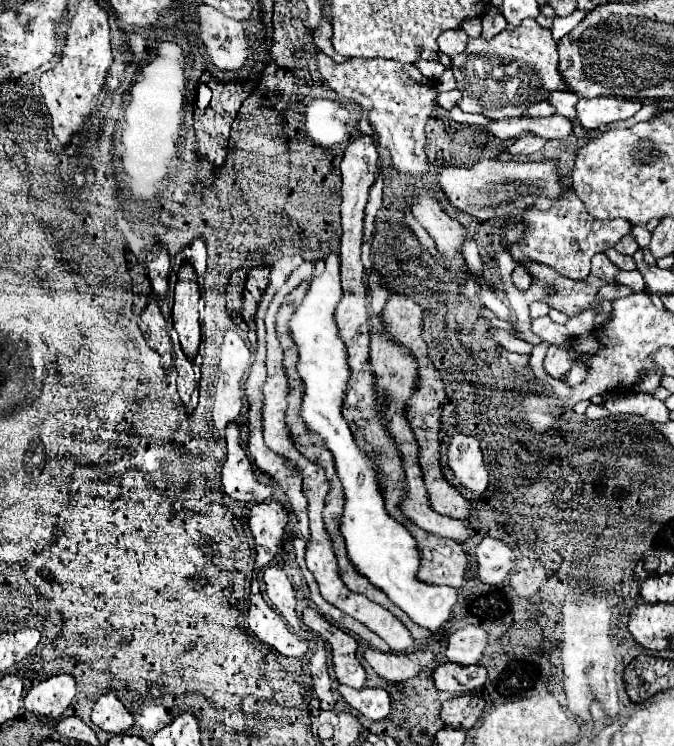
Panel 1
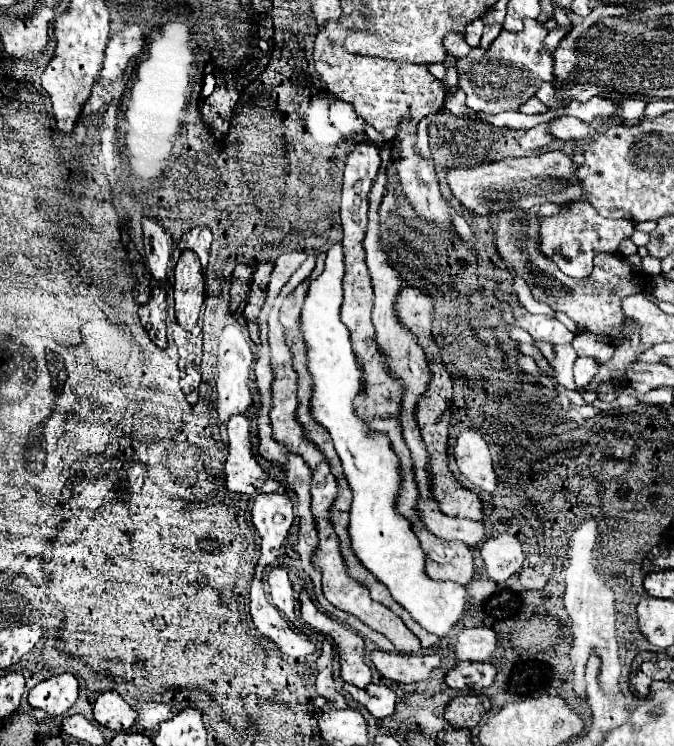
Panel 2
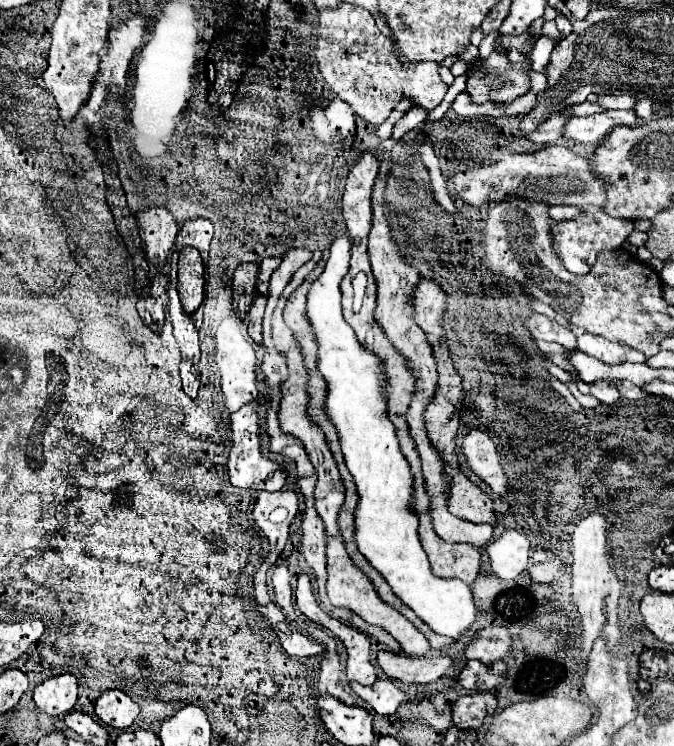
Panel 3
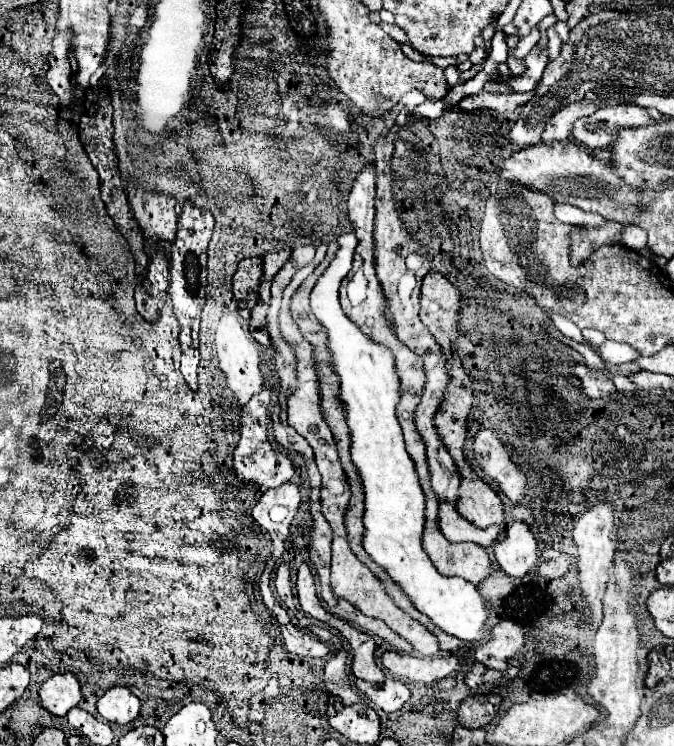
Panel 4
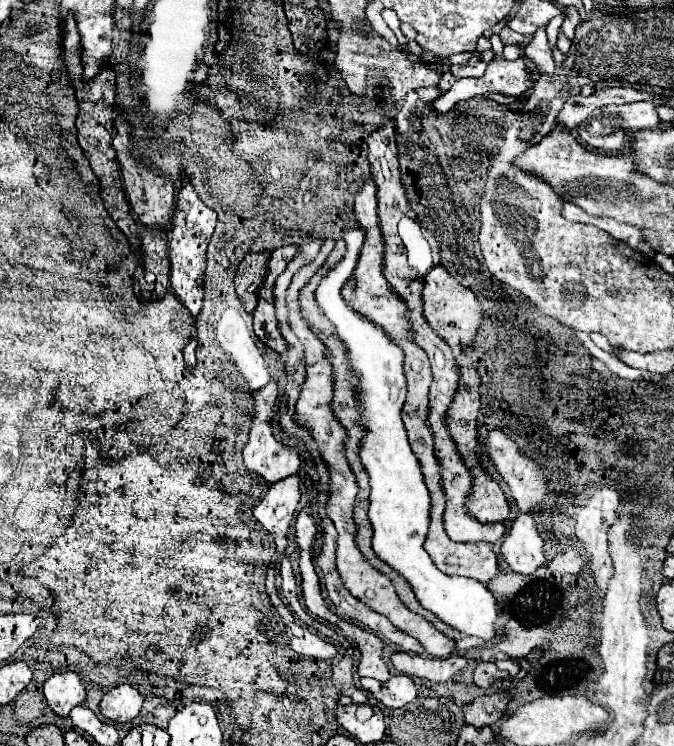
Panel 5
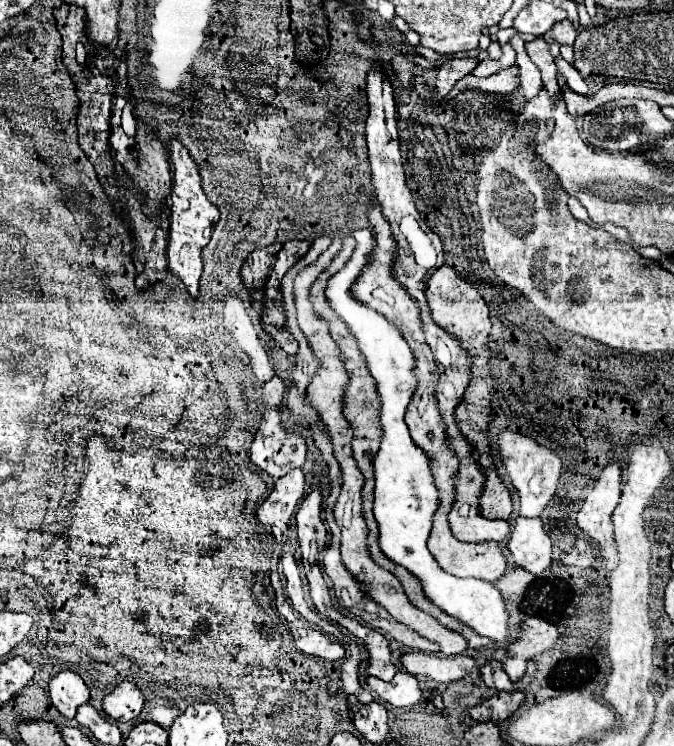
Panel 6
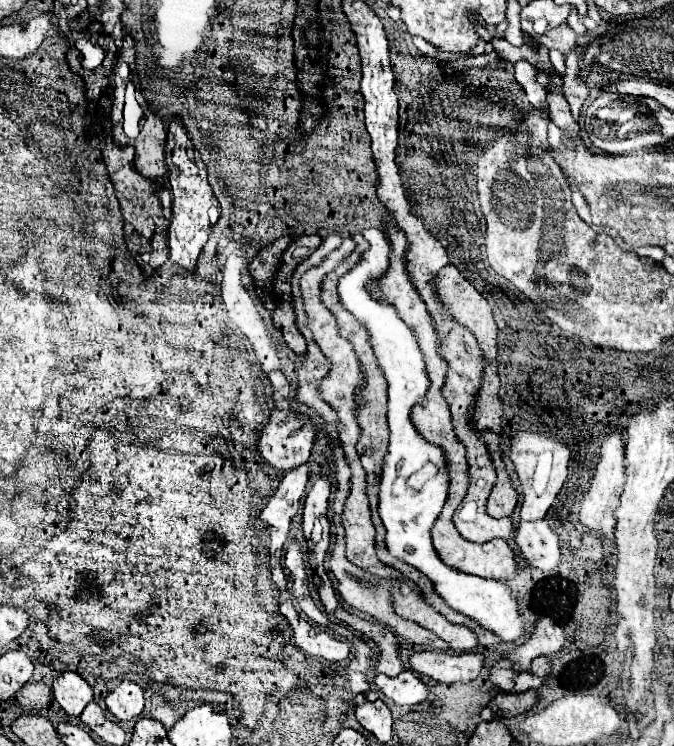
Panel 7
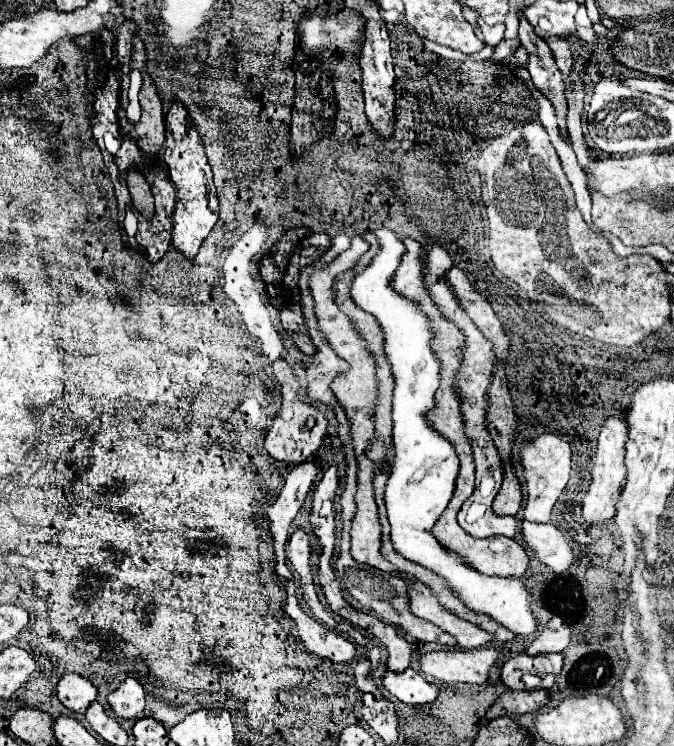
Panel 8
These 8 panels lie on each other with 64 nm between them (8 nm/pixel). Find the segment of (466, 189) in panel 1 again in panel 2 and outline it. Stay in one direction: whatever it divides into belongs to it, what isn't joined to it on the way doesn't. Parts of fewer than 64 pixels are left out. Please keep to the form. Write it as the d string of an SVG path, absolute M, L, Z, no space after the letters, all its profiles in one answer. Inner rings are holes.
M546 152L540 156L528 158L502 158L494 162L482 162L474 168L450 168L448 184L454 192L454 198L460 198L460 204L468 210L486 216L498 214L510 208L538 208L544 202L566 204L582 198L582 188L574 176L576 164L564 152Z

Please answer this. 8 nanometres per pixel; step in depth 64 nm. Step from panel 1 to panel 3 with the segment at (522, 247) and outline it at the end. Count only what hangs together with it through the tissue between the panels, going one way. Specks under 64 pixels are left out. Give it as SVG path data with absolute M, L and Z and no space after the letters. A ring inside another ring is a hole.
M586 208L572 220L562 220L552 224L552 240L554 240L554 252L562 260L562 266L572 274L586 274L590 272L596 256L604 250L618 250L630 232L634 230L634 222L630 220L618 220L606 216L600 208Z

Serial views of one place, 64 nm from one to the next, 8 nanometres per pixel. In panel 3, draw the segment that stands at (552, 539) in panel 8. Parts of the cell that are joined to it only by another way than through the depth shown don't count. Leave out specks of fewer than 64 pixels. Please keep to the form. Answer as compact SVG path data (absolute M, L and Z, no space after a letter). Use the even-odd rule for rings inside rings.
M508 530L486 546L492 574L500 580L518 578L530 562L530 552L532 548L526 534L518 530Z

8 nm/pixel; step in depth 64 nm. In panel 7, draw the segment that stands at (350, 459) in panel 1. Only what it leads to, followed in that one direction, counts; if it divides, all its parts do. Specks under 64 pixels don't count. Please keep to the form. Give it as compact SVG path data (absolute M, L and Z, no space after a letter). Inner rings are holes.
M368 228L362 232L362 236L368 242L368 250L362 254L360 262L338 280L336 292L344 310L348 310L358 320L358 324L362 324L368 330L372 352L388 384L386 416L388 416L390 438L388 438L388 452L382 464L380 492L378 492L378 514L386 528L384 544L394 558L422 572L434 584L434 592L452 610L472 618L476 624L496 634L504 642L516 642L518 638L524 636L526 628L524 620L518 614L518 604L510 588L498 580L486 580L448 568L446 564L442 564L432 546L430 530L448 496L448 470L442 448L426 442L410 422L412 406L426 394L430 380L426 376L424 356L418 348L412 330L398 318L394 306L376 302L368 292L368 282L378 280L378 276L382 276L388 268L388 254L392 248L386 240L386 234L382 228Z

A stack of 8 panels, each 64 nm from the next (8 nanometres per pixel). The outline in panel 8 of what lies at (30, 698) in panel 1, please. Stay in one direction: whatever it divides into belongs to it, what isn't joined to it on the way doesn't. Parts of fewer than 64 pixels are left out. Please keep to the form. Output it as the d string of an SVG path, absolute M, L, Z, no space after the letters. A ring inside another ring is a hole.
M64 674L56 684L58 700L72 712L84 714L86 708L96 700L98 690L90 684L90 680L80 674Z

